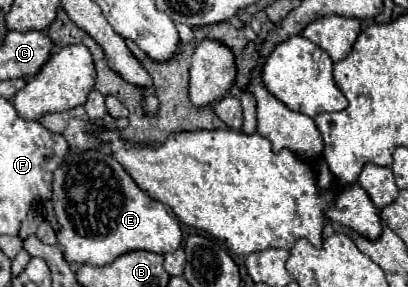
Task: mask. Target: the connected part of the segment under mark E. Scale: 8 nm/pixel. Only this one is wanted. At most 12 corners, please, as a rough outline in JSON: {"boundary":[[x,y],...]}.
{"boundary":[[106,152],[54,172],[66,262],[180,248],[178,218]]}

